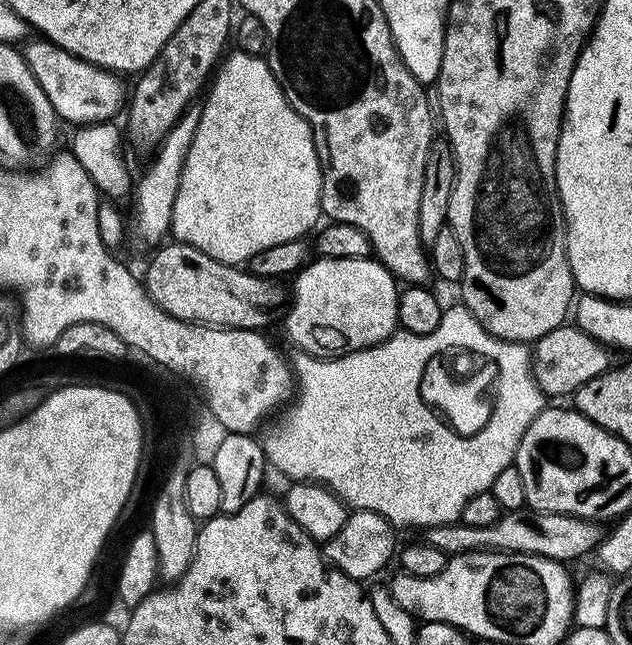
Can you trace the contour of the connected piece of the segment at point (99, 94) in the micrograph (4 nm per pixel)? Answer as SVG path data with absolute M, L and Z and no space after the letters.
M43 38L29 39L22 51L26 66L30 66L30 74L38 78L42 94L50 98L50 106L54 106L61 121L69 120L72 126L106 124L115 121L115 116L125 111L126 88L124 92L124 84L120 81L123 79L117 73L94 66Z

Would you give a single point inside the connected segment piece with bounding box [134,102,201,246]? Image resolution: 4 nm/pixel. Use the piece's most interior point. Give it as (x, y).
(154, 194)

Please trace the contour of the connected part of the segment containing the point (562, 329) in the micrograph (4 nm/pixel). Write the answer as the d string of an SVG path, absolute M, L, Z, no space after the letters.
M565 322L550 330L550 334L542 334L542 338L538 338L531 345L532 376L545 397L571 397L583 384L590 382L590 378L596 378L598 374L613 367L612 355L605 344L598 343L594 338L590 338L590 334Z

